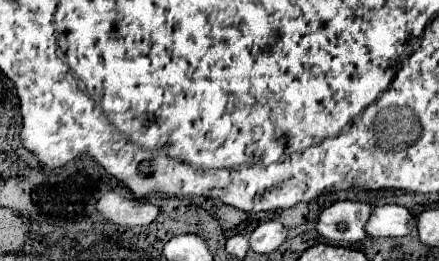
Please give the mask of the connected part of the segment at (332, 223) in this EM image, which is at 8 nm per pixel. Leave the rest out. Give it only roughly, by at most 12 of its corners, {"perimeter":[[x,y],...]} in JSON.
{"perimeter":[[334,202],[318,234],[334,242],[364,240],[370,206]]}

